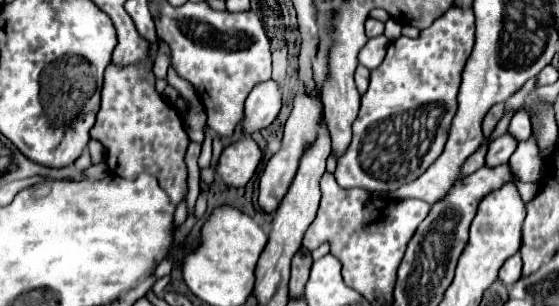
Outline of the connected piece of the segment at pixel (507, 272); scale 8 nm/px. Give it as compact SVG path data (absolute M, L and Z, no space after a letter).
M516 255L516 257L510 257L510 259L502 265L498 279L500 279L506 287L510 287L510 285L516 283L520 277L522 277L522 259L520 259L520 255Z

